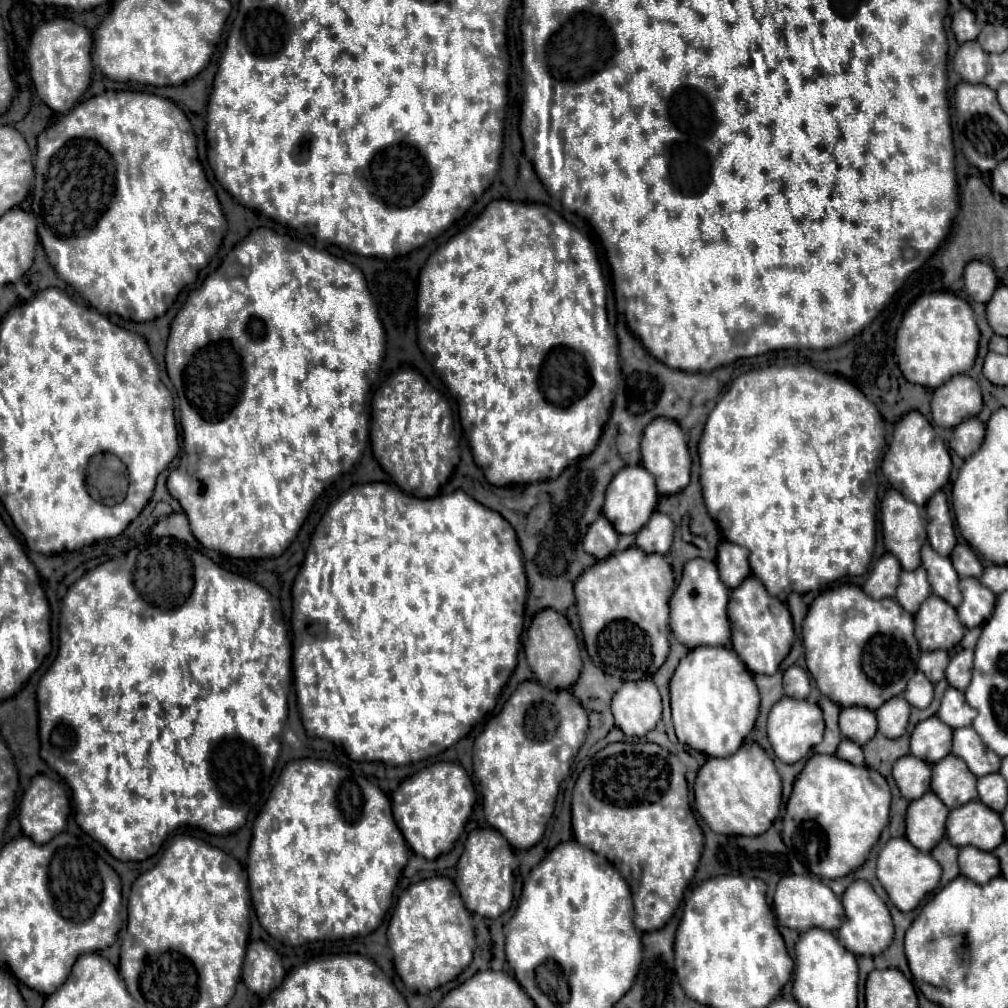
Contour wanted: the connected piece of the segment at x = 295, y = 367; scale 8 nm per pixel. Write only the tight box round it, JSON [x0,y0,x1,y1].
[165,227,386,559]

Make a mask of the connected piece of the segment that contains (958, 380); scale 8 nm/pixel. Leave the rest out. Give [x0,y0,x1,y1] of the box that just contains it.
[931,375,983,429]

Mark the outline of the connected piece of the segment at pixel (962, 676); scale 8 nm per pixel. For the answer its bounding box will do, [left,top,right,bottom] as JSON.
[945,649,973,691]

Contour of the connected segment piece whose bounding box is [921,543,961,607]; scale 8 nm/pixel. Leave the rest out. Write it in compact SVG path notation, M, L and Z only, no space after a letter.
M925 543L921 549L921 559L923 559L923 567L927 569L933 593L945 599L949 605L959 607L961 605L959 577L957 577L957 571L953 571L949 557L937 555L937 551L933 551L933 547Z

